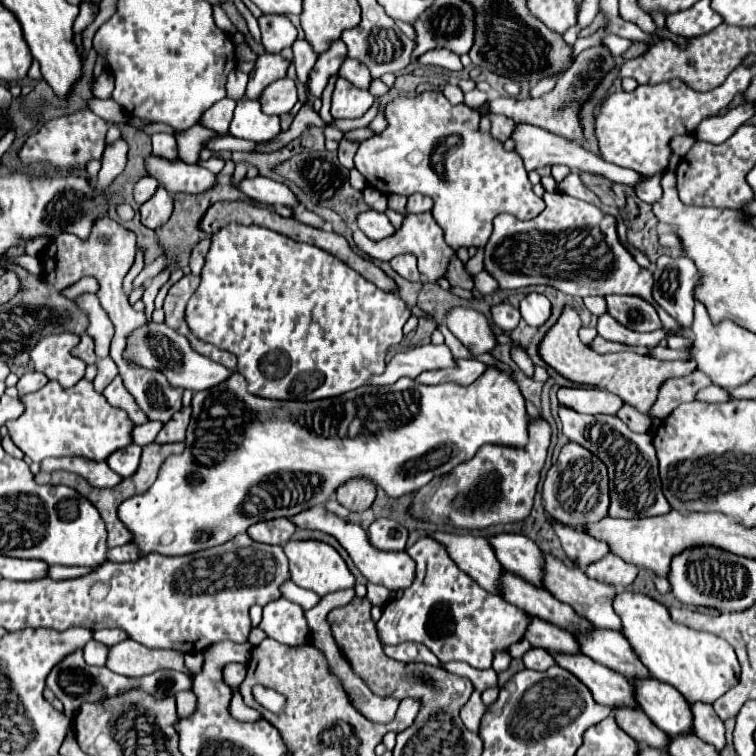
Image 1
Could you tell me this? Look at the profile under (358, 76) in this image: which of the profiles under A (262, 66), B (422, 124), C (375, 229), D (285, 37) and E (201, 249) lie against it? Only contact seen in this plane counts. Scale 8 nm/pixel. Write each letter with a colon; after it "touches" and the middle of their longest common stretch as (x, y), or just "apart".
A: apart
B: apart
C: apart
D: apart
E: apart

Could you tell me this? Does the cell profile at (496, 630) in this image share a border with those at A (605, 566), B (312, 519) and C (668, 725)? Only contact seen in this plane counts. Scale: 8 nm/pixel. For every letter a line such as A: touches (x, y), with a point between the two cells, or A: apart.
A: apart
B: touches (414, 569)
C: apart

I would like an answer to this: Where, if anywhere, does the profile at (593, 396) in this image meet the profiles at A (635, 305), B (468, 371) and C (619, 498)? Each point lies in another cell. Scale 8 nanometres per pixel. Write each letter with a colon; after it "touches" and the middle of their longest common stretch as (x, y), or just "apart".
A: apart
B: apart
C: touches (586, 414)

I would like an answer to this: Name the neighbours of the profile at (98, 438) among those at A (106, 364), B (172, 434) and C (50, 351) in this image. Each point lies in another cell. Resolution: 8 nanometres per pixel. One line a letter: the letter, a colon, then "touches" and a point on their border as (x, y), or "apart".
A: touches (96, 389)
B: apart
C: touches (65, 386)

